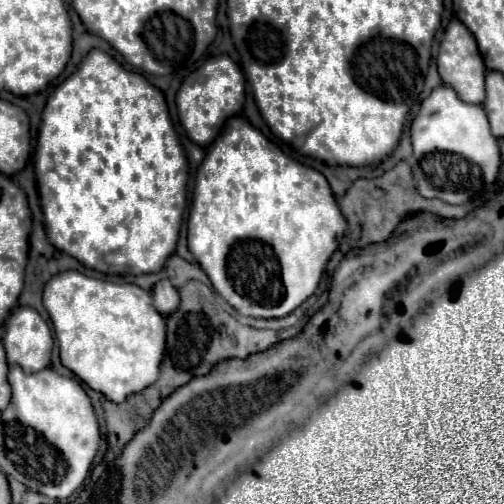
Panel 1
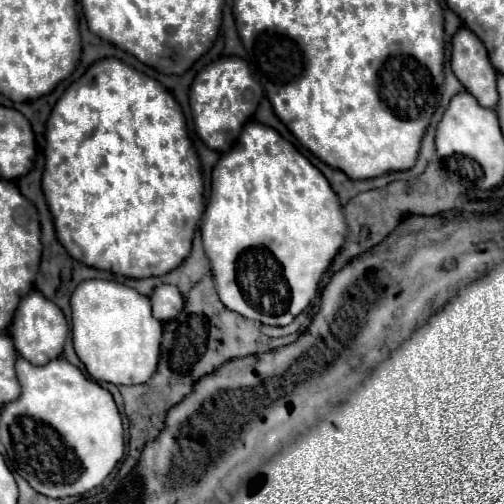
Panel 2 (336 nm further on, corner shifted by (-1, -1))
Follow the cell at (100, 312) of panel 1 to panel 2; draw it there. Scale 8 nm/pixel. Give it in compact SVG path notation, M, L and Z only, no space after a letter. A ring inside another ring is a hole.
M85 280L71 296L73 346L93 380L111 384L143 384L157 370L161 322L151 314L149 298L109 280Z

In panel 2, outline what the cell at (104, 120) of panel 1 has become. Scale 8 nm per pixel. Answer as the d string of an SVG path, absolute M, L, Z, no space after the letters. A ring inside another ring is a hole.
M103 58L95 62L79 82L73 82L67 92L59 98L59 102L53 106L53 112L47 120L47 146L45 146L45 172L43 172L43 194L47 198L55 232L59 242L65 246L65 250L79 262L107 270L113 274L121 274L127 278L149 278L149 276L165 276L171 270L175 270L191 252L191 240L198 227L205 208L203 178L199 170L199 158L197 152L191 146L191 140L185 130L185 118L183 112L173 98L173 94L163 88L157 80L149 78L147 74L123 64L117 58Z

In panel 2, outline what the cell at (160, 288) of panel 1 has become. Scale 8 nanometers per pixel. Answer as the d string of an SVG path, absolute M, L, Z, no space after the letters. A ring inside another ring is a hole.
M163 284L153 290L151 304L153 304L153 316L161 322L167 322L173 320L183 310L183 296L177 286Z

